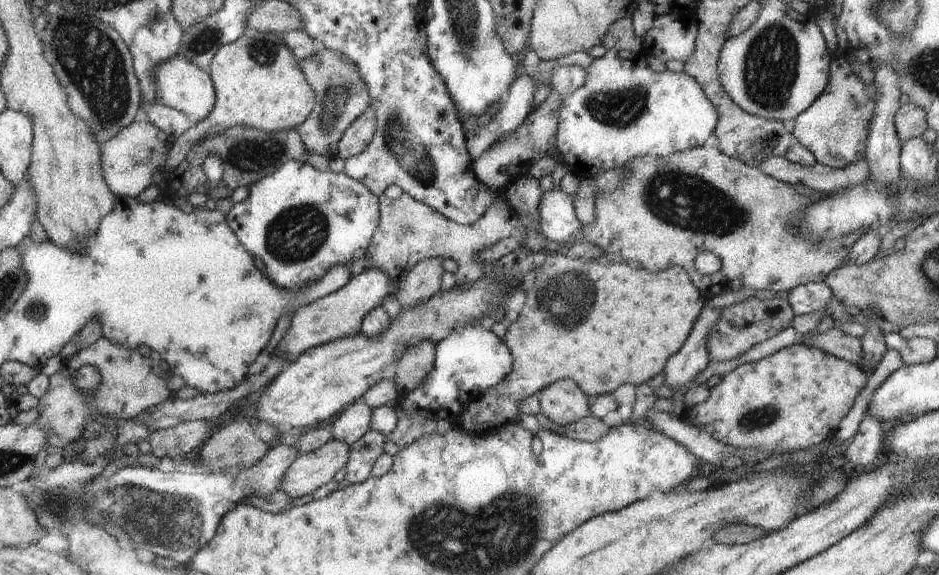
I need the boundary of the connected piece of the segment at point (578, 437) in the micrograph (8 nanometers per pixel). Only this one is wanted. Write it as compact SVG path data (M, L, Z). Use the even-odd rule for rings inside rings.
M541 413L536 415L536 419L538 419L538 422L544 429L579 442L592 443L600 441L611 430L604 420L595 418L593 415L589 415L587 418L582 418L582 420L575 421L573 424L564 427L556 425Z

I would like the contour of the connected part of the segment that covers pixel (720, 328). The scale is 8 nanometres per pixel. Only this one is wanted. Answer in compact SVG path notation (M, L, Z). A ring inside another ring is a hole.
M750 297L744 302L721 310L719 320L712 326L706 344L710 361L727 361L748 352L752 346L776 336L790 327L795 318L791 305L785 300L759 300Z

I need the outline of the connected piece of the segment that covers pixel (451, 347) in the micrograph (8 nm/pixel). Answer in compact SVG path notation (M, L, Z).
M480 323L454 327L452 334L438 342L435 348L433 370L413 392L406 392L396 400L398 409L404 413L419 413L426 421L448 418L456 421L471 401L497 386L513 366L511 353L503 340Z

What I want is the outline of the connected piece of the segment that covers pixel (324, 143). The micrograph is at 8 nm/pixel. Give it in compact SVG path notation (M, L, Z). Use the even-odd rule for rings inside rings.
M329 49L300 61L299 66L315 93L315 106L304 123L295 130L309 154L316 153L332 159L336 157L337 145L344 132L366 111L366 108L369 108L367 87L355 65L343 55Z

